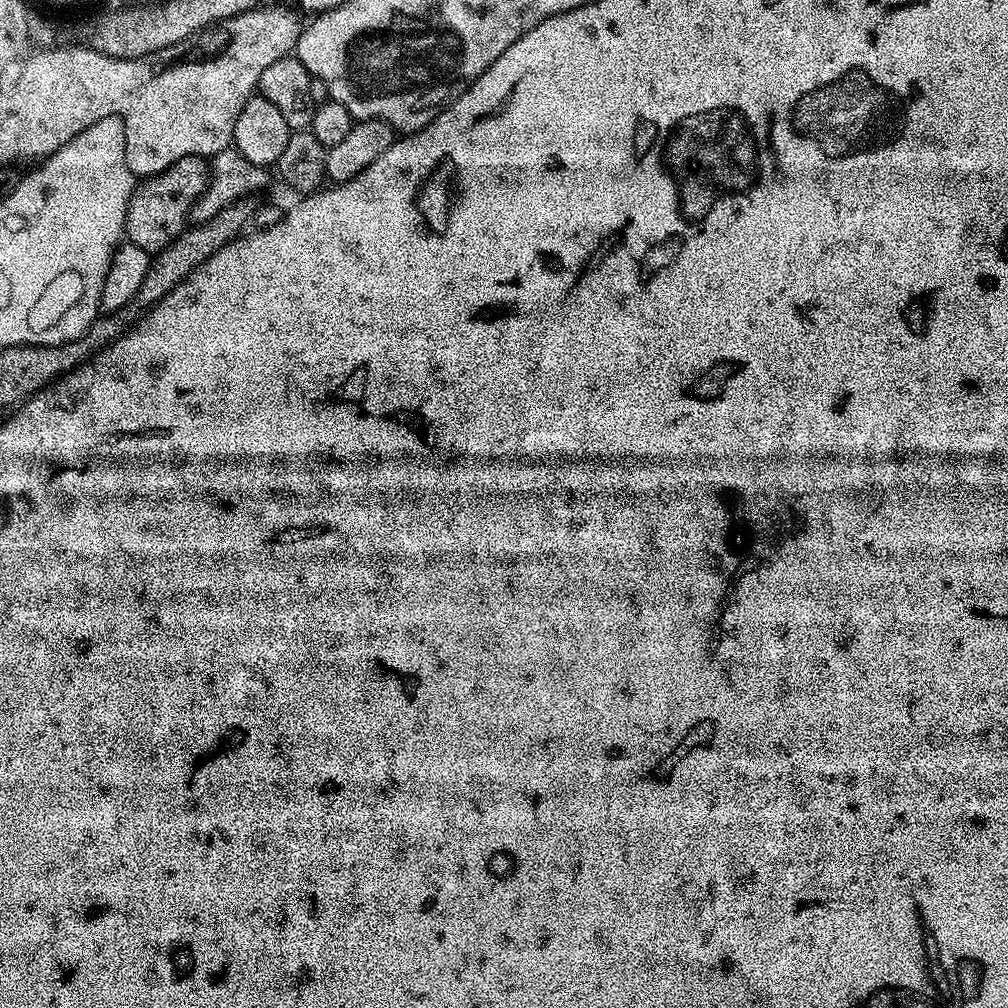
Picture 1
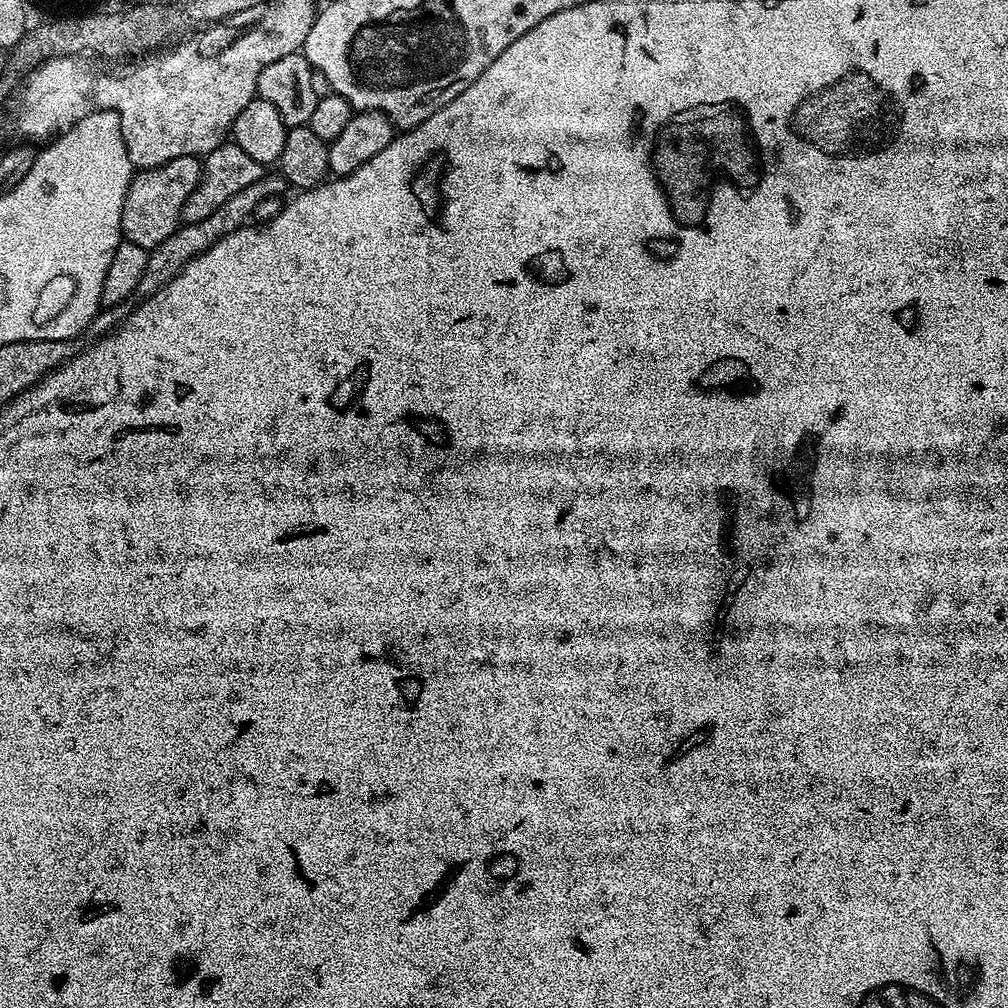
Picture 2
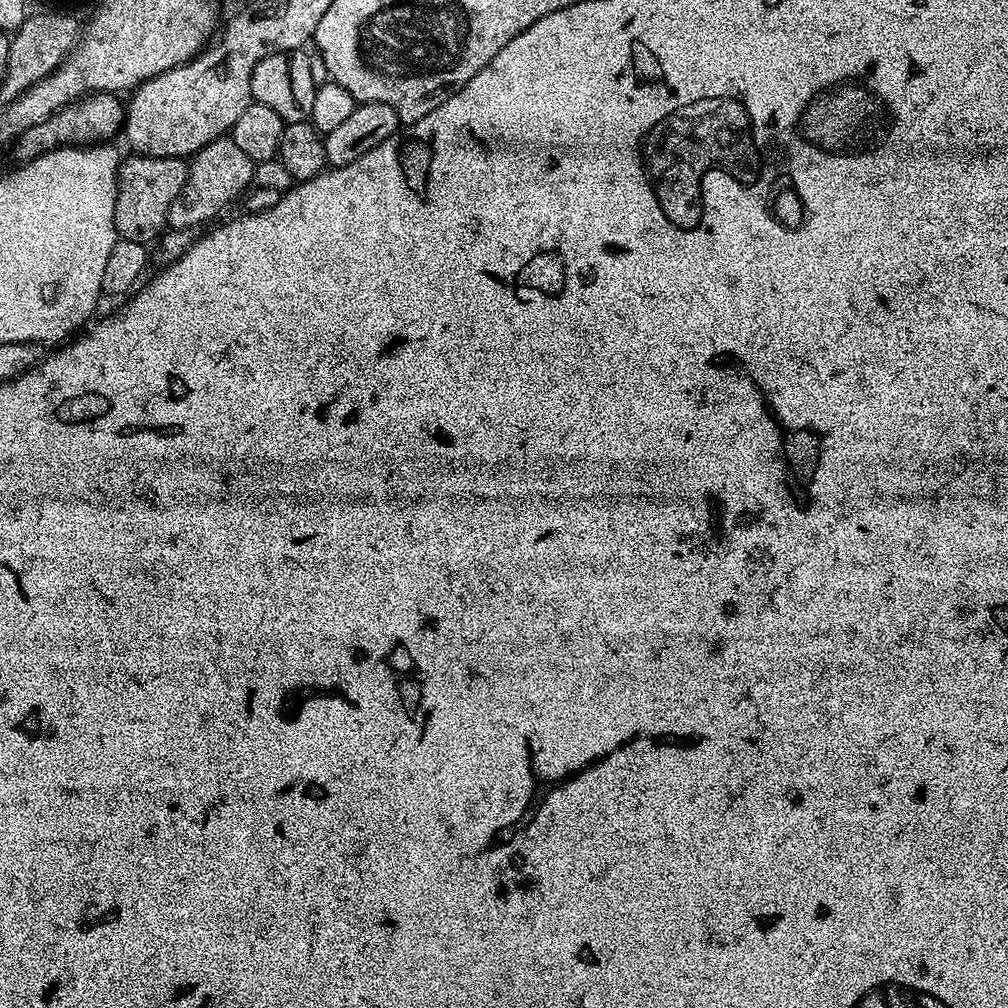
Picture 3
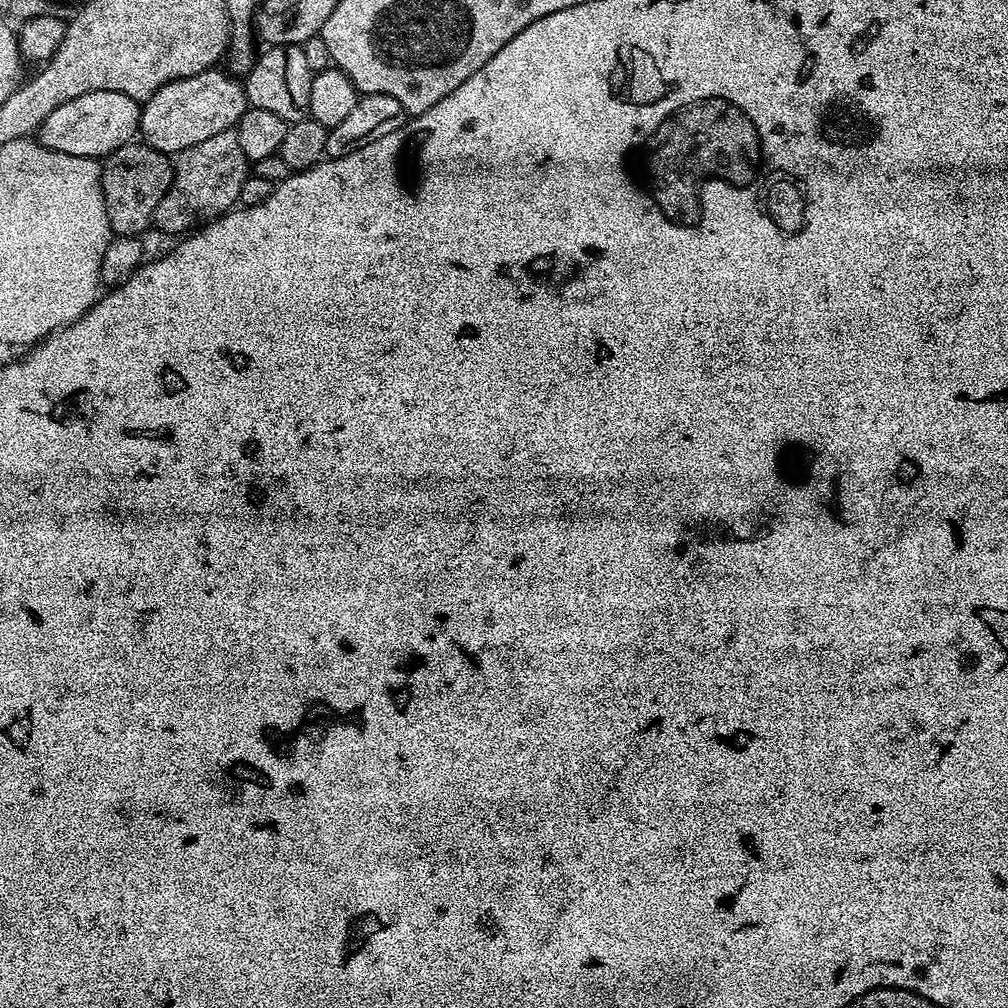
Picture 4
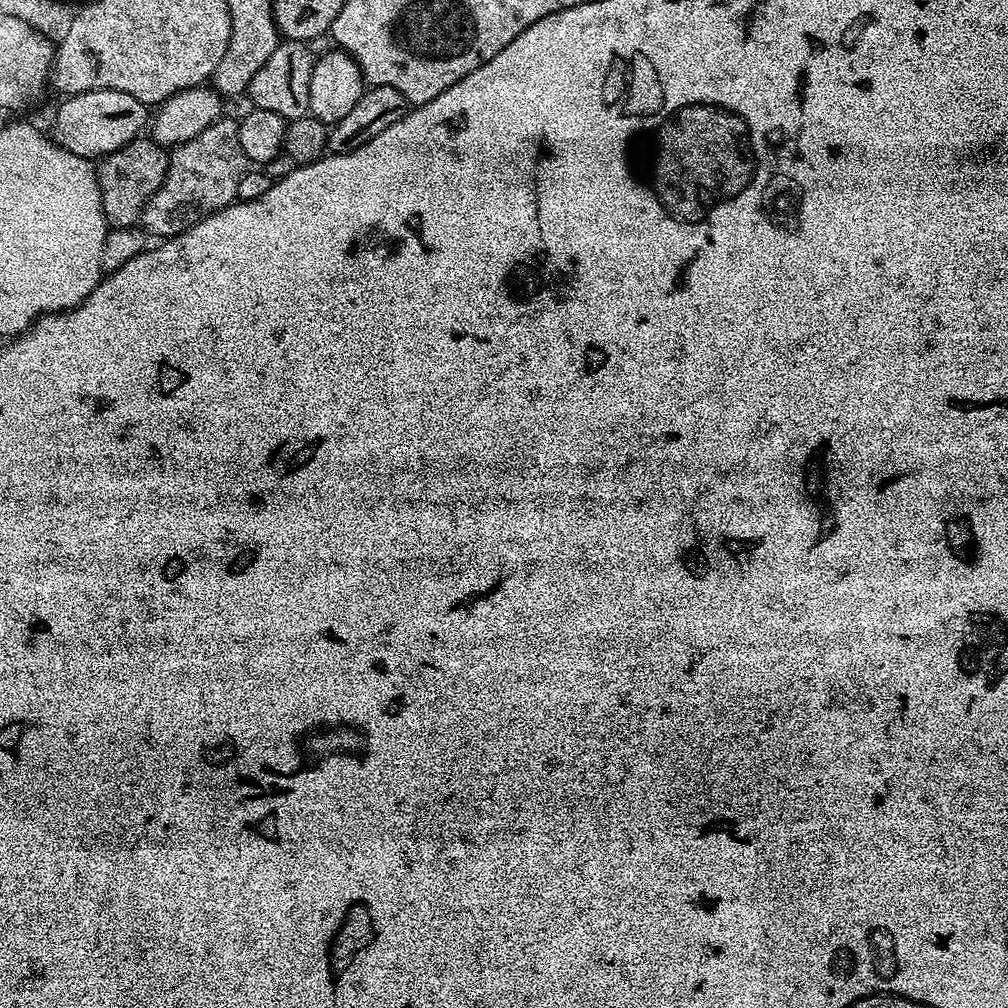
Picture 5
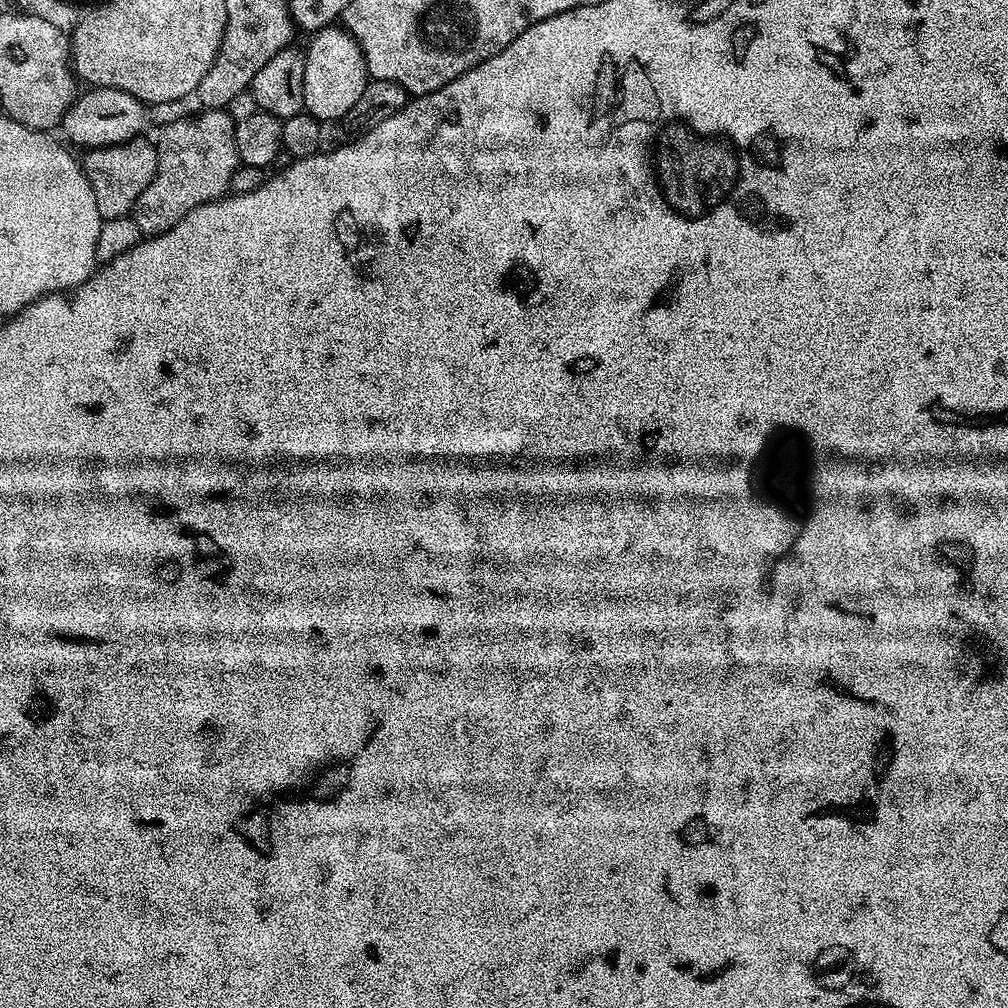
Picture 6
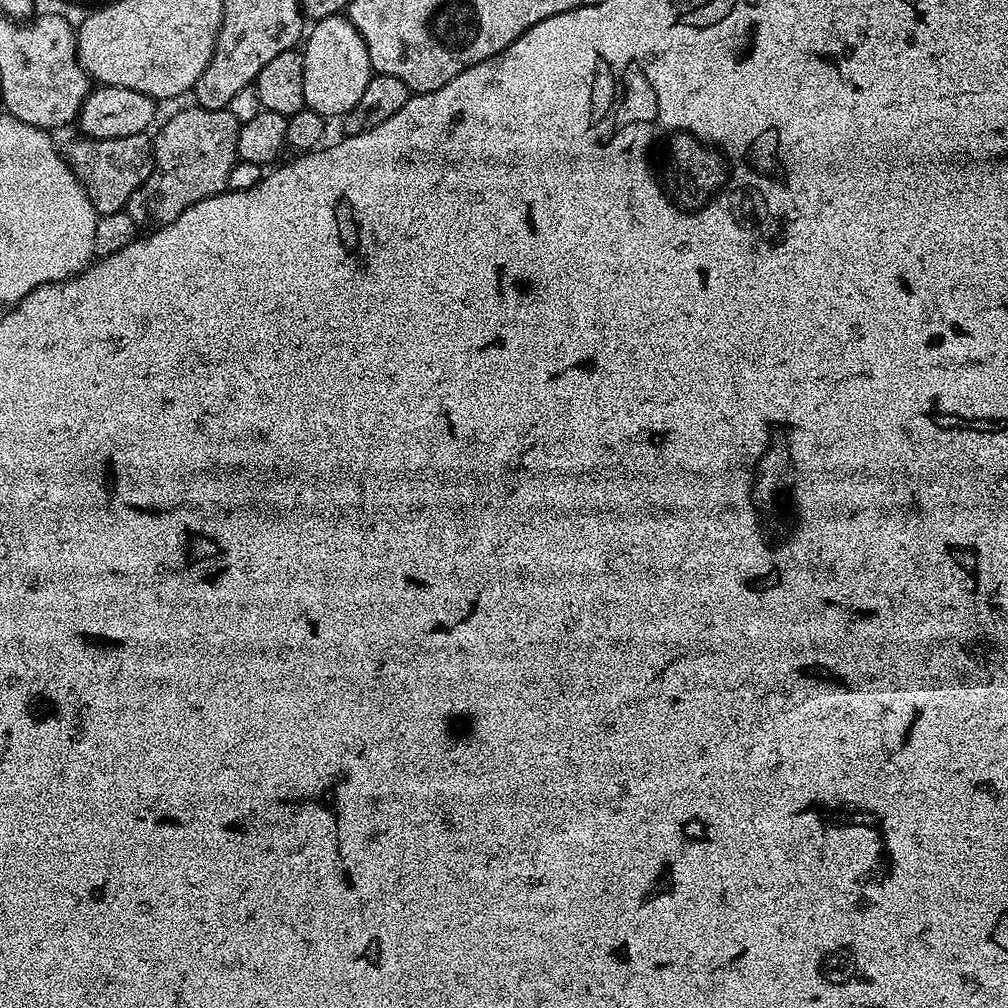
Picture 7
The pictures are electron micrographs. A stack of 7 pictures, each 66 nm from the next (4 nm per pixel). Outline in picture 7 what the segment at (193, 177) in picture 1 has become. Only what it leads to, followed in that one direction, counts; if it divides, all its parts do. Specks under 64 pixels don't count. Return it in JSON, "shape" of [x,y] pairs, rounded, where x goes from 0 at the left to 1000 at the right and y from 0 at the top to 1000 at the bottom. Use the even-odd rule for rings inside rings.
{"shape":[[[143,133],[127,136],[78,138],[65,147],[65,158],[71,167],[71,172],[85,188],[96,215],[124,209],[133,188],[137,188],[144,183],[149,177],[151,166],[155,164],[151,156],[152,140]]]}

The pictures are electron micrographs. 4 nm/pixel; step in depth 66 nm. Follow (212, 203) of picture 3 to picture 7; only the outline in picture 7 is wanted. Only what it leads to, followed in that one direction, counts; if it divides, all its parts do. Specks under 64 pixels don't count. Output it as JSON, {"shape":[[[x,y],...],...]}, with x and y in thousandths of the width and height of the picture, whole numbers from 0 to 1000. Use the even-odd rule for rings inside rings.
{"shape":[[[197,105],[183,107],[175,111],[159,127],[159,132],[153,135],[151,145],[151,156],[155,164],[151,166],[149,177],[129,196],[125,209],[129,216],[140,227],[154,228],[173,220],[181,208],[192,204],[192,200],[200,200],[209,194],[215,194],[226,186],[225,178],[229,167],[236,160],[234,150],[236,149],[236,133],[238,132],[239,120],[234,119],[230,109],[217,107],[216,109],[204,109]]]}

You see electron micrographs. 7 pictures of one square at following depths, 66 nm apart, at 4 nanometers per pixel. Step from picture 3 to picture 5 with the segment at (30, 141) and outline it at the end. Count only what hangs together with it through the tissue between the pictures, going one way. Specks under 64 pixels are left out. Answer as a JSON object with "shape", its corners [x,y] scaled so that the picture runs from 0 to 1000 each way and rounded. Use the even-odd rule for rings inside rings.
{"shape":[[[117,89],[85,90],[62,99],[52,119],[51,138],[69,153],[88,157],[102,157],[115,148],[136,138],[149,119],[148,108],[137,97]]]}

